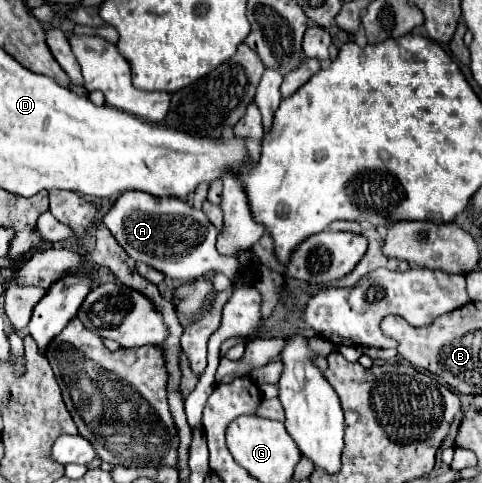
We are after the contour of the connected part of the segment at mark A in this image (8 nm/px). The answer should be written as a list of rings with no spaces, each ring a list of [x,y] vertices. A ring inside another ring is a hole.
[[[122,192],[112,208],[102,218],[106,228],[114,234],[118,244],[136,260],[158,268],[174,280],[190,282],[190,276],[198,276],[208,270],[226,274],[232,282],[238,280],[238,258],[224,258],[216,250],[218,230],[206,218],[202,210],[190,206],[190,202],[174,196],[150,196],[148,192]]]

